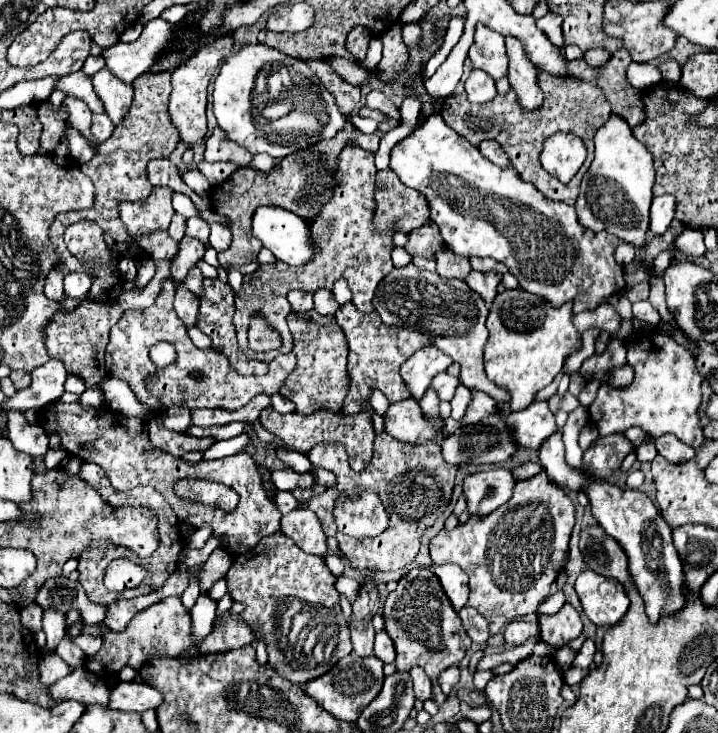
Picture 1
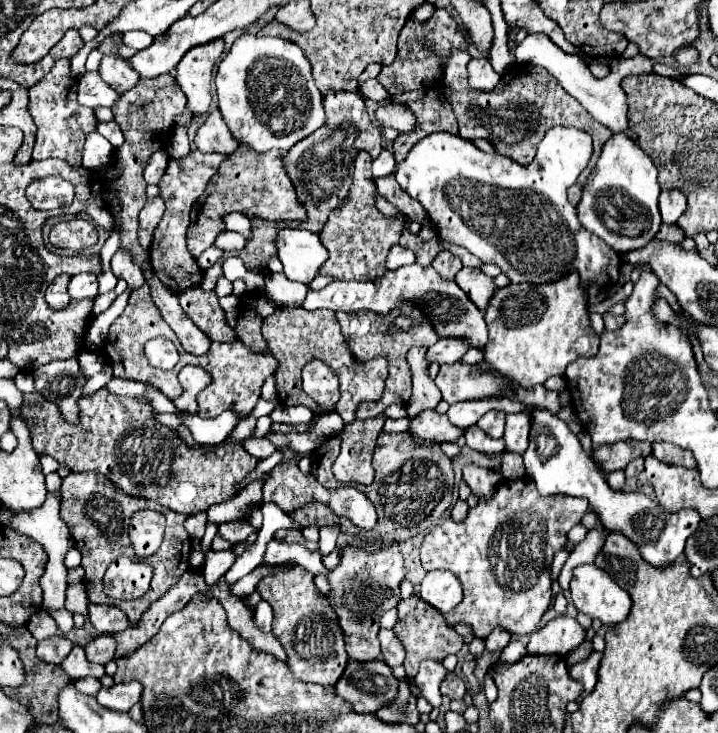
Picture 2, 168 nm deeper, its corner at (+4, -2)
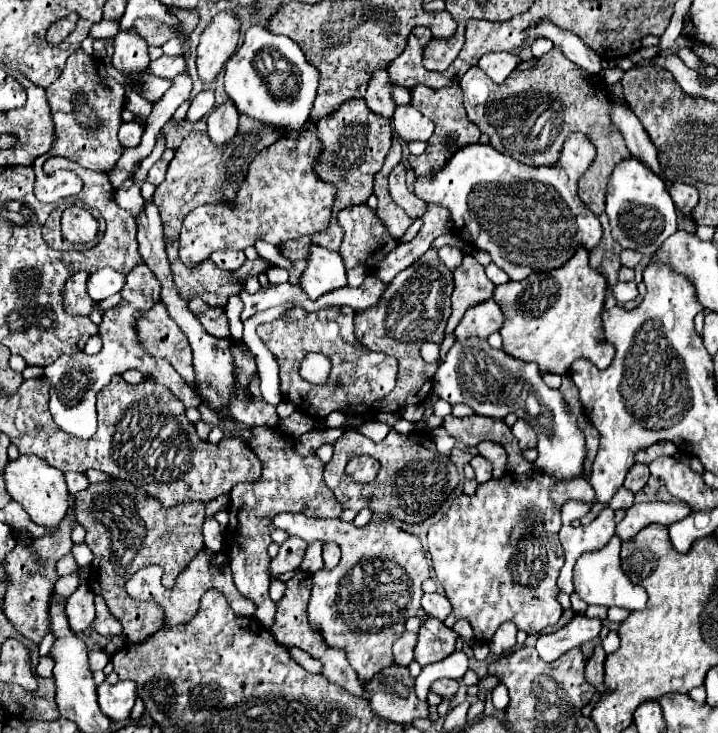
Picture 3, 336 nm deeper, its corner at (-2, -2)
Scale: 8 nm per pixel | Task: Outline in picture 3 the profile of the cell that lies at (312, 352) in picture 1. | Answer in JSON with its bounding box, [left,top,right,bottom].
[256,307,398,419]

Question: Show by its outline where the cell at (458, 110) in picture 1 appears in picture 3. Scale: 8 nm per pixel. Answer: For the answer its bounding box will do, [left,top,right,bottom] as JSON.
[460,47,630,287]

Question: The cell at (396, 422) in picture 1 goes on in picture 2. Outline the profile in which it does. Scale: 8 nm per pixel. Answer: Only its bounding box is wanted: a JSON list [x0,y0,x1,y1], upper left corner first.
[408,411,464,443]

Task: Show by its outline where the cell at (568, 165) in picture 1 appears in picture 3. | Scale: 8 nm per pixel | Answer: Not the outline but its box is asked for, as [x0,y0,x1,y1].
[414,133,602,281]

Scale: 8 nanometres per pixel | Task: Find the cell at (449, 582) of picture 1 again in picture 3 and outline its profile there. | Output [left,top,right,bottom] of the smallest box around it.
[422,593,452,621]

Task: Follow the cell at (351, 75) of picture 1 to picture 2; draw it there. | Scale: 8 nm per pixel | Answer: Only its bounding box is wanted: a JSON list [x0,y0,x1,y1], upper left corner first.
[360,79,388,101]

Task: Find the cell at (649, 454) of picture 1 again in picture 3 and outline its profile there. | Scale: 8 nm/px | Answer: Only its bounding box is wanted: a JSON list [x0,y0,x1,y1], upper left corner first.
[624,463,650,493]

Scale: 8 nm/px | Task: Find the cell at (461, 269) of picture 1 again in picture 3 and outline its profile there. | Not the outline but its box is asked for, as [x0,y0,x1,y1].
[440,245,462,271]

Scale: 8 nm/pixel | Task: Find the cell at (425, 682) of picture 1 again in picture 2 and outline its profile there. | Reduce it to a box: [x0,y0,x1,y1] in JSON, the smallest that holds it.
[414,661,446,707]

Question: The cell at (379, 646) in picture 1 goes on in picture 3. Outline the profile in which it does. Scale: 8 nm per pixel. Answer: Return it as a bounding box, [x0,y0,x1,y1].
[394,633,416,667]

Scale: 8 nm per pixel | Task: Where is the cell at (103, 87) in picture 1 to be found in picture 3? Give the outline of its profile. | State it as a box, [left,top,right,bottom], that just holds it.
[112,29,148,73]

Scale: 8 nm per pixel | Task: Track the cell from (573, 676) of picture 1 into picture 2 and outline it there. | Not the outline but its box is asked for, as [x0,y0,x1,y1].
[568,651,604,693]

